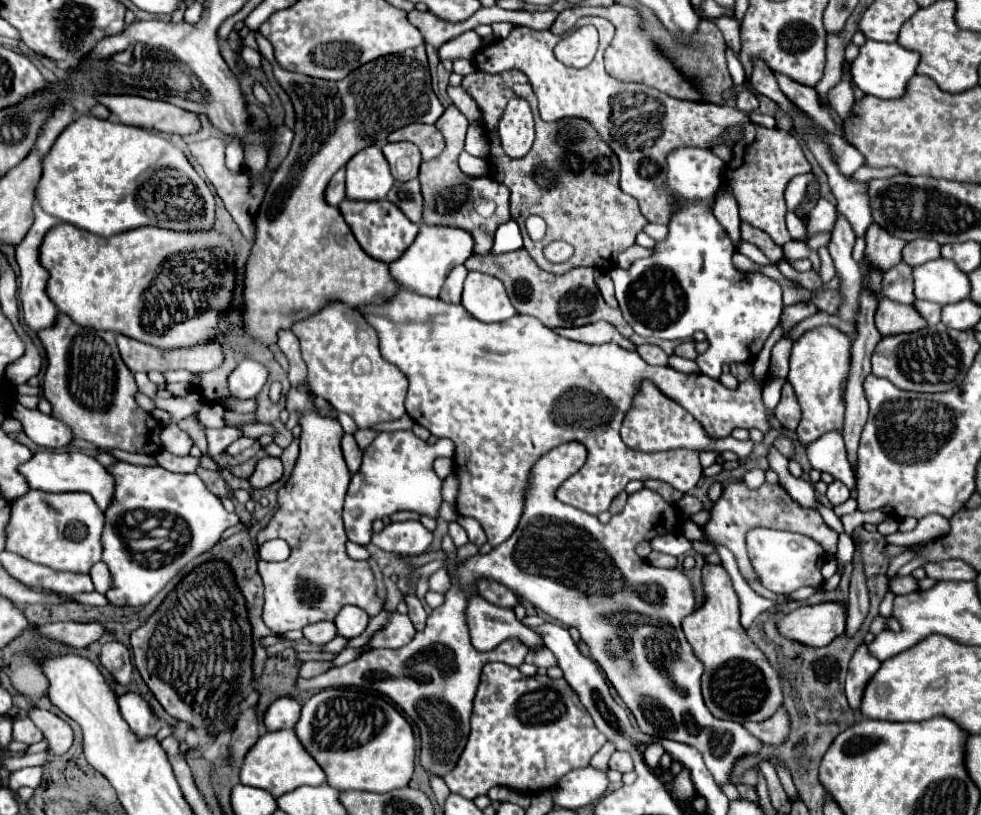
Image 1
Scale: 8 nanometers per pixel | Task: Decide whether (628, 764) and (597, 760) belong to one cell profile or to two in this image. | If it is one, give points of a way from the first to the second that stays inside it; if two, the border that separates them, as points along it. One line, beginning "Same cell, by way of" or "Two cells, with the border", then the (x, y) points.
Two cells, with the border (608, 770), (610, 757), (617, 750)

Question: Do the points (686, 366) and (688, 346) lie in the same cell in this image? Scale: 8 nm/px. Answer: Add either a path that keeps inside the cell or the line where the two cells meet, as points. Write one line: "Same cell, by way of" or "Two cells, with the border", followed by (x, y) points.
Two cells, with the border (673, 354), (678, 355), (678, 357), (683, 357), (684, 359), (696, 360)

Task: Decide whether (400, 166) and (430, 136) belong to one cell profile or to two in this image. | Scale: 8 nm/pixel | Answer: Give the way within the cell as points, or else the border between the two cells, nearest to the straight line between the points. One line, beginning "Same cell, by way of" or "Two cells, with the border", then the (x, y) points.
Two cells, with the border (388, 142), (409, 141), (410, 143), (413, 143), (420, 150), (423, 162)

